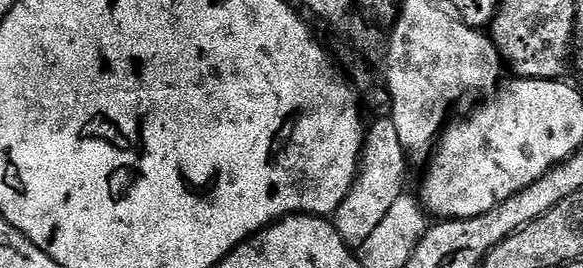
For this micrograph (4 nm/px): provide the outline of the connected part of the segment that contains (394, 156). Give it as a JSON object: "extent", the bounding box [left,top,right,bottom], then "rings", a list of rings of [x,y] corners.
{"extent":[332,116,408,249],"rings":[[[382,116],[367,130],[363,143],[362,159],[358,166],[357,177],[347,197],[337,207],[332,222],[340,237],[351,249],[362,246],[383,221],[398,197],[405,194],[406,173],[408,171],[408,153],[400,142],[396,125],[389,116]]]}

